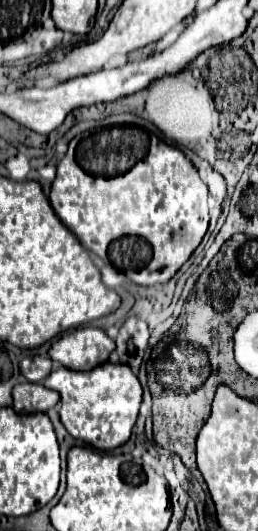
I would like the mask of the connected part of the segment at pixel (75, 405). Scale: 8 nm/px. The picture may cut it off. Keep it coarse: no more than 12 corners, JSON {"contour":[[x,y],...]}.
{"contour":[[129,365],[57,367],[61,423],[113,449],[131,437],[143,389]]}

